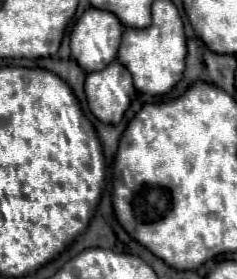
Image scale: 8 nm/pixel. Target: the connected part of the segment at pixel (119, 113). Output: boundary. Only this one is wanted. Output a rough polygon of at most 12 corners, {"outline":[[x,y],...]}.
{"outline":[[117,59],[89,73],[85,95],[103,123],[119,123],[129,107],[131,73]]}

